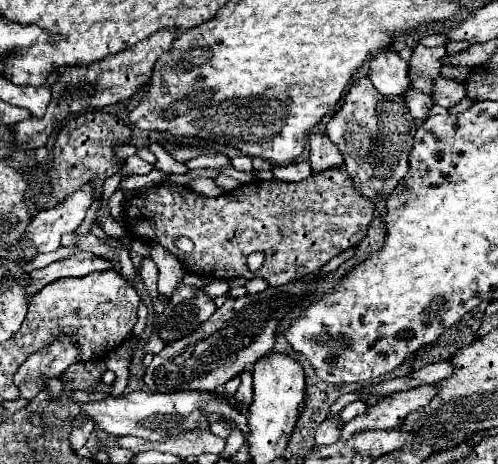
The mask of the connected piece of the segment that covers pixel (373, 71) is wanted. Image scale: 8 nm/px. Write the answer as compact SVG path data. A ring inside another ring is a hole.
M388 47L386 51L372 57L368 77L374 87L386 95L406 97L406 89L412 89L412 81L408 77L408 63L398 57L394 47Z

